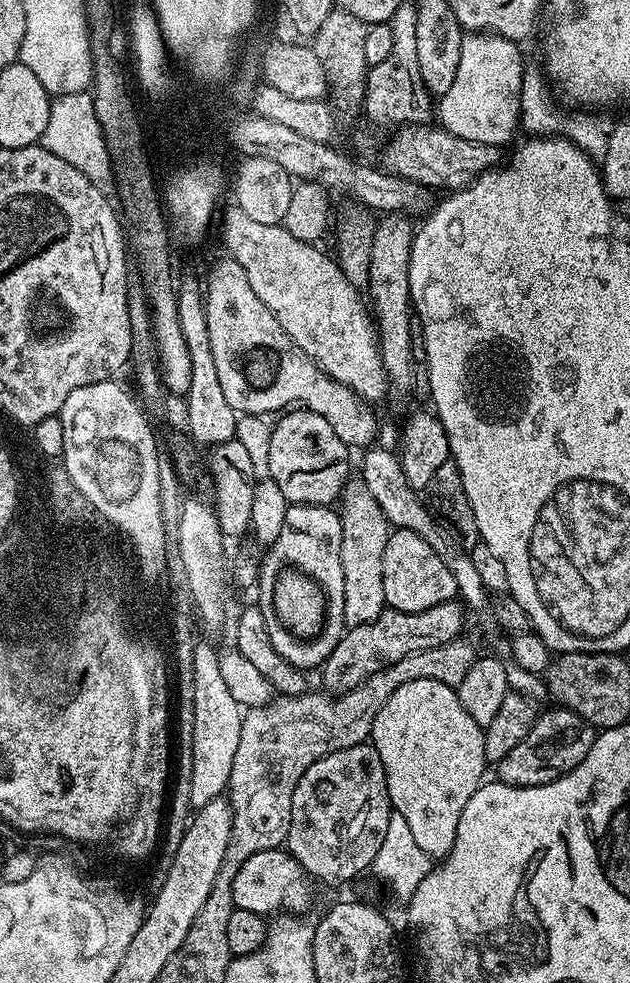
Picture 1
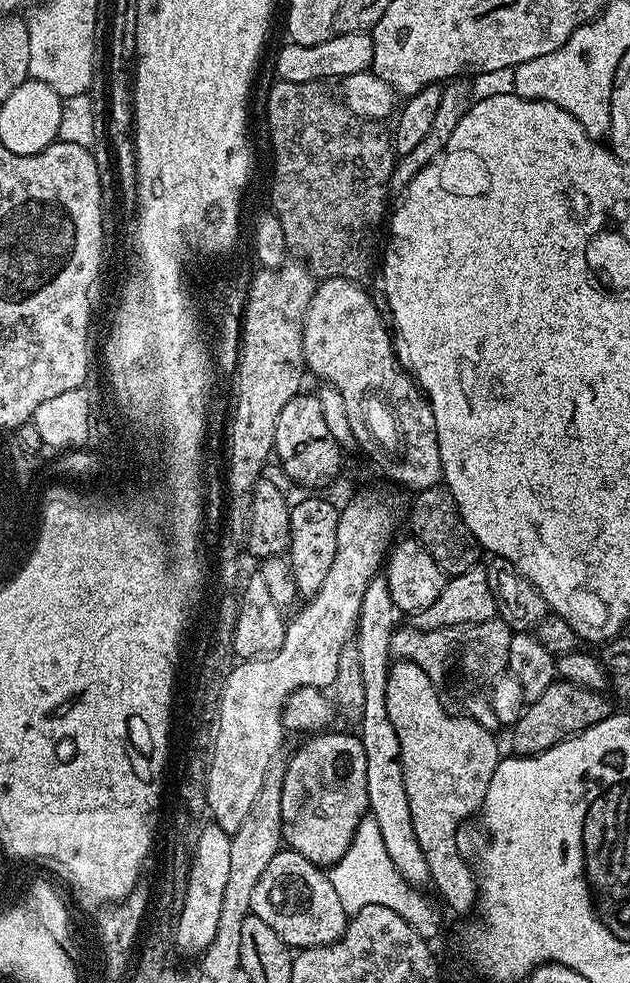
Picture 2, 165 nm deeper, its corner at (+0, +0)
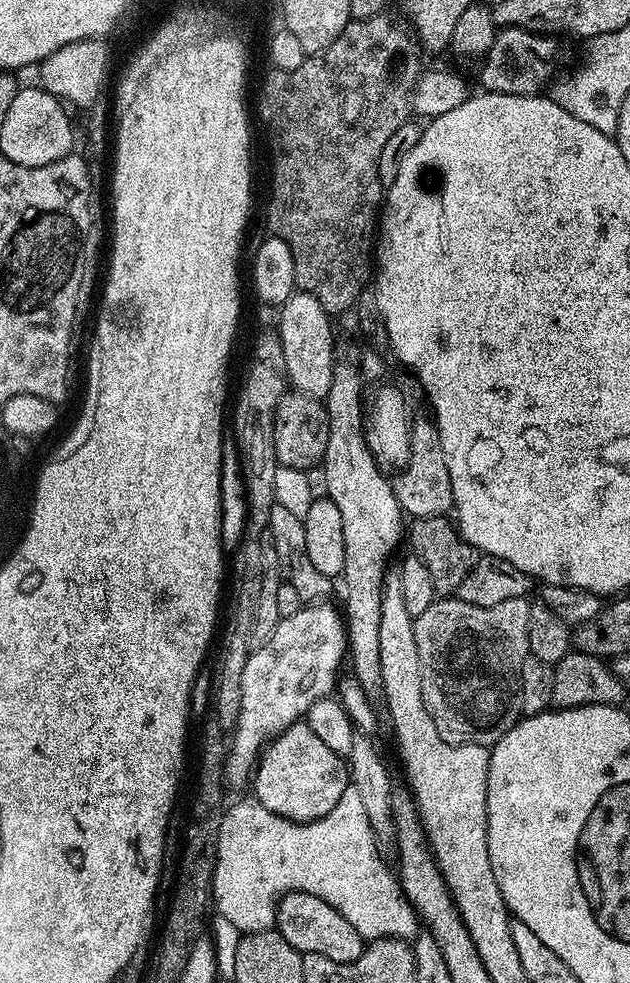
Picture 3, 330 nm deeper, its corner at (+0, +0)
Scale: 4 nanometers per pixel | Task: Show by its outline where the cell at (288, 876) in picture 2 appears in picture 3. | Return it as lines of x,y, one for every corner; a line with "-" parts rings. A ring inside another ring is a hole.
288,892
280,897
276,905
275,927
301,954
322,954
330,958
330,962
354,962
366,947
358,930
354,930
330,902
322,902
322,898
305,892

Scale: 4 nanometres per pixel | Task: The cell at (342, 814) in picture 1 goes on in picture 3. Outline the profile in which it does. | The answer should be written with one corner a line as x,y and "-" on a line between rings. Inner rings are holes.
297,722
268,741
254,773
255,799
266,810
298,824
322,818
338,806
338,798
350,786
345,757
339,756
318,738
308,723

